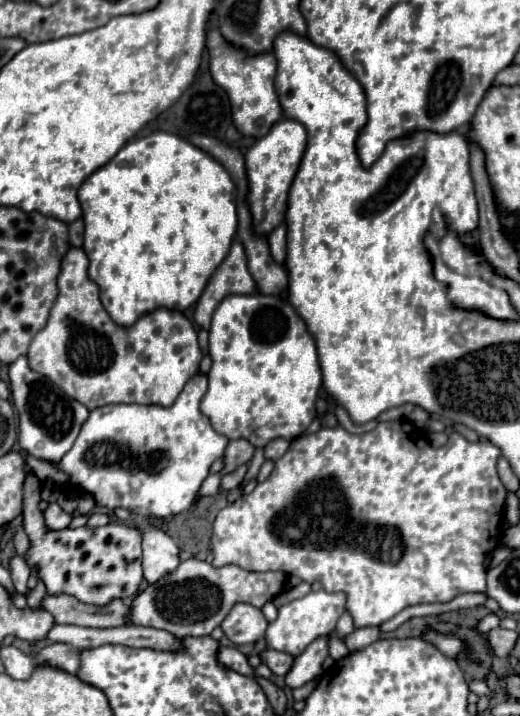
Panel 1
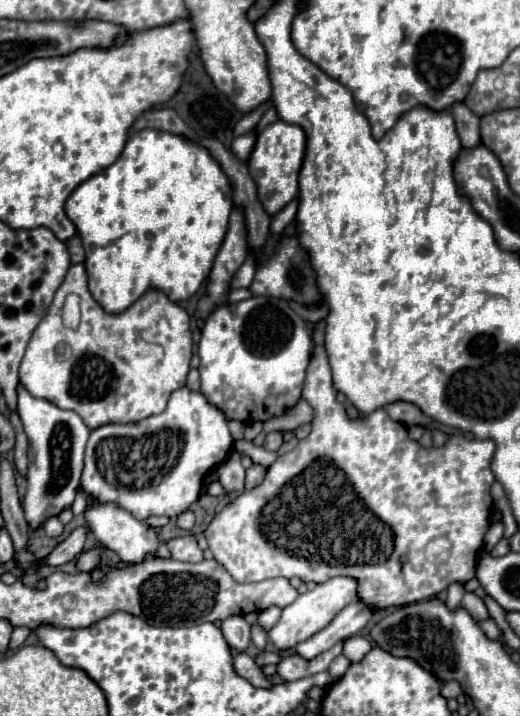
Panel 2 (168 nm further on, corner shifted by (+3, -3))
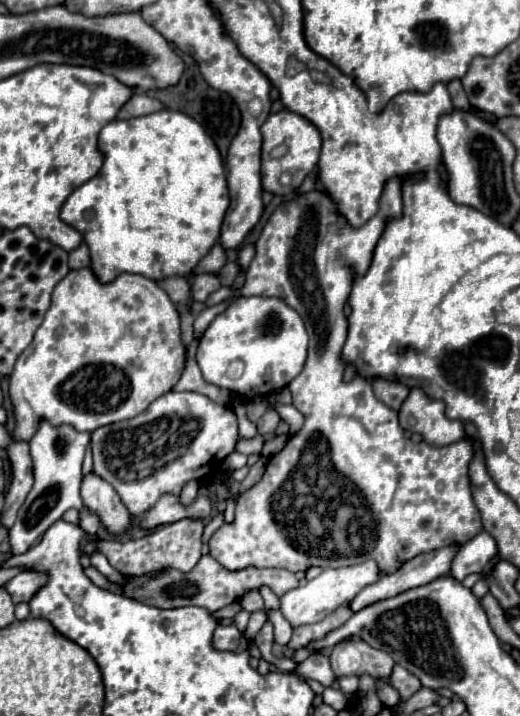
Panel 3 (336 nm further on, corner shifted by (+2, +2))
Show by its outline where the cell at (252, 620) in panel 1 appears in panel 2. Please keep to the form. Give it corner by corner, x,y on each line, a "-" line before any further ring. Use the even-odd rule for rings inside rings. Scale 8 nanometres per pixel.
241,616
227,618
221,624
221,632
223,632
227,644
237,652
243,652
251,642
251,624
247,624

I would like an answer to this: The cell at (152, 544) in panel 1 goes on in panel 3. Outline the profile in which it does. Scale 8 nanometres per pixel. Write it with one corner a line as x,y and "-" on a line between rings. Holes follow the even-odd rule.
92,473
82,479
82,501
90,513
96,513
100,517
106,533
118,537
132,529
130,511
126,509
126,505
122,505
122,499
114,491
114,487
98,475

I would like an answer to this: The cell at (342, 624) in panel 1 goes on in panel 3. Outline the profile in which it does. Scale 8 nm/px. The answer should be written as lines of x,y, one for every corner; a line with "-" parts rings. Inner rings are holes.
322,651
312,653
306,661
296,665
296,675
306,677
306,679
316,679
320,681
324,687
330,687
334,681
334,673
330,669
330,661
328,655
324,655

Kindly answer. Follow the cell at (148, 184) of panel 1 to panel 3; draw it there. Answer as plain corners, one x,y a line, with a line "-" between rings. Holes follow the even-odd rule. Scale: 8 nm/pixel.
158,111
128,121
112,121
100,131
104,165
96,177
76,187
62,205
60,219
78,229
90,249
90,269
102,283
120,273
138,273
154,281
188,277
200,259
214,247
230,205
226,171
214,141
188,115

